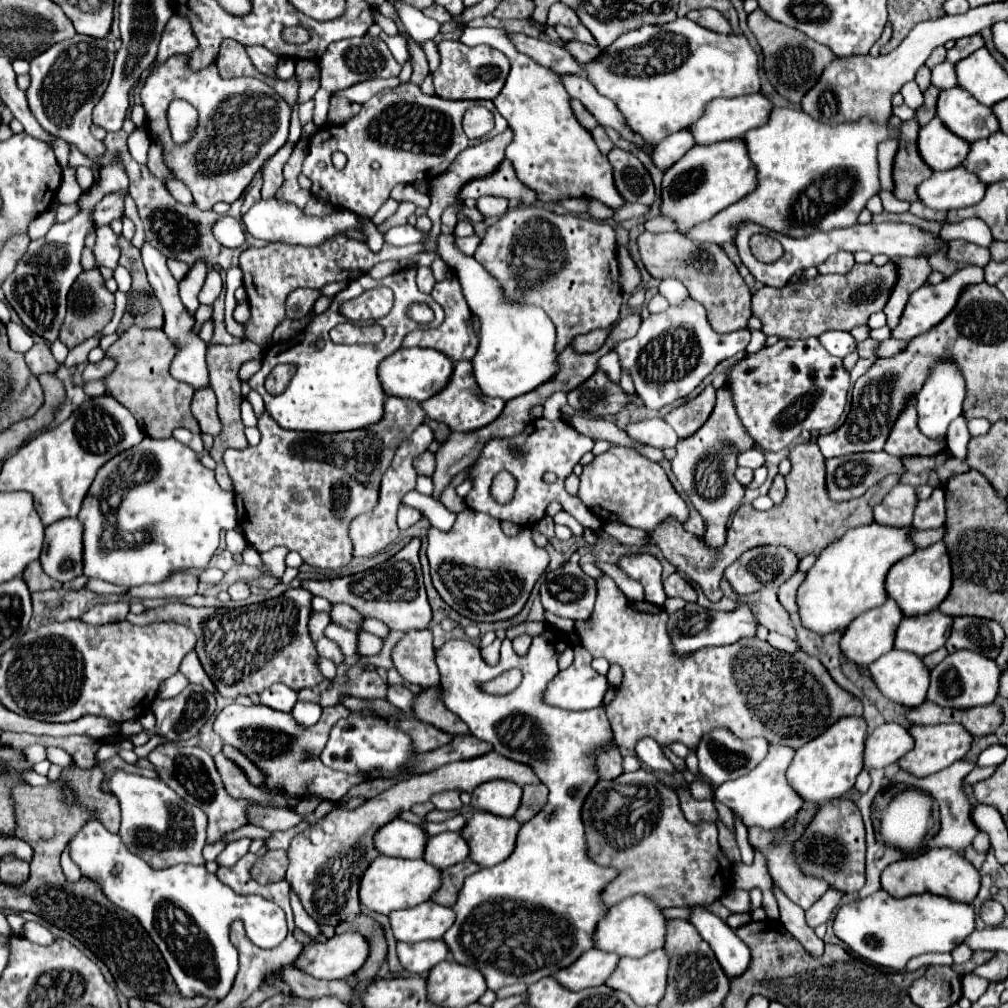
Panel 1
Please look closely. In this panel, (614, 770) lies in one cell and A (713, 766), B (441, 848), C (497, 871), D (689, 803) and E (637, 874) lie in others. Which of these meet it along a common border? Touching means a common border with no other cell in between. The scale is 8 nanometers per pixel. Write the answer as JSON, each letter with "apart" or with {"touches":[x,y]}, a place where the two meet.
{"A":"apart","B":"apart","C":{"touches":[596,758]},"D":"apart","E":{"touches":[612,778]}}

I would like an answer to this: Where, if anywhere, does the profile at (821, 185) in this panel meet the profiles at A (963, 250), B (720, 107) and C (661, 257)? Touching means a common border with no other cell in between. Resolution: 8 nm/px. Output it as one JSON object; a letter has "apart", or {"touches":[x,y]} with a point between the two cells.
{"A":"apart","B":{"touches":[759,125]},"C":{"touches":[700,242]}}

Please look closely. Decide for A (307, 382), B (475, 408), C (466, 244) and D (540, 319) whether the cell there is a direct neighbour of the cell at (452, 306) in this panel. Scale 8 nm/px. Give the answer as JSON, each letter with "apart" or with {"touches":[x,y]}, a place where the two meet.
{"A":{"touches":[430,327]},"B":{"touches":[462,359]},"C":"apart","D":{"touches":[463,295]}}

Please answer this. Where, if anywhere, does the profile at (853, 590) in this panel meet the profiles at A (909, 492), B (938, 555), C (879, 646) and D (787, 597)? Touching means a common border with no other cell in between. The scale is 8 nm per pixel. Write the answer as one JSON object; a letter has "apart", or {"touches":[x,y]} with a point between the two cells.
{"A":{"touches":[891,526]},"B":{"touches":[892,566]},"C":{"touches":[863,613]},"D":{"touches":[797,591]}}

